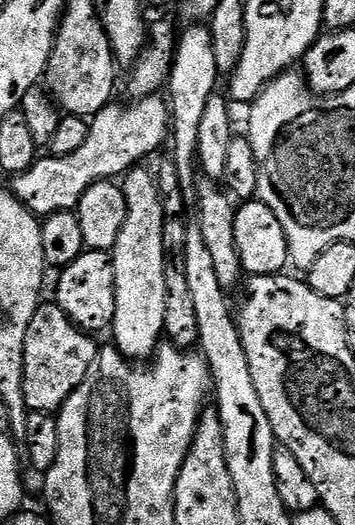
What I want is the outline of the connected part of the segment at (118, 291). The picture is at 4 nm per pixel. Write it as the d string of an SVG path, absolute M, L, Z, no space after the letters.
M138 165L131 171L125 172L123 176L123 190L125 192L125 200L127 201L127 217L123 221L123 229L119 233L119 241L115 241L112 249L113 256L113 272L115 273L115 317L111 328L112 342L118 351L130 361L145 361L156 352L159 344L162 342L165 326L163 325L163 313L165 312L165 298L167 297L167 285L163 285L163 269L165 268L165 254L163 253L163 221L165 220L165 210L161 204L162 193L157 188L157 181L152 170L148 171L145 165Z

